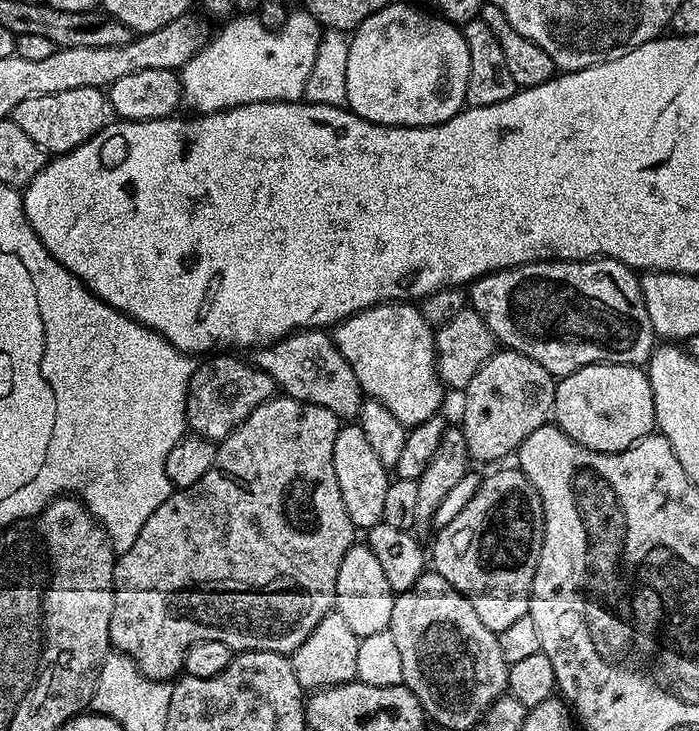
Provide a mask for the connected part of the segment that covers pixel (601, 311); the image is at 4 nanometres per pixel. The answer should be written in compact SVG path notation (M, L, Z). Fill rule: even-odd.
M593 258L591 260L538 260L534 264L518 264L514 268L500 268L496 272L488 272L479 276L470 285L470 306L490 326L497 341L505 349L521 352L527 358L532 358L539 365L544 366L552 377L569 376L583 364L635 364L643 365L654 351L654 333L650 326L650 314L646 310L646 302L642 298L640 276L624 264L607 258Z

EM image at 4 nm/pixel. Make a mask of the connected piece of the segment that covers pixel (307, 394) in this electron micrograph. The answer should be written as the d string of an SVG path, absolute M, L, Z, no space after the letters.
M306 328L293 332L291 336L284 336L272 344L255 349L254 356L256 367L274 378L277 389L283 395L322 406L334 413L341 422L352 422L359 417L365 394L358 378L354 378L354 370L350 370L350 362L342 358L338 346L327 331Z

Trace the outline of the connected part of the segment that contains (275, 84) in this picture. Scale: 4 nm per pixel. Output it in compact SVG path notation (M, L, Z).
M289 11L280 29L262 26L256 14L240 14L229 19L223 25L225 28L217 36L215 33L200 53L179 69L183 107L203 114L254 102L300 100L318 54L322 26L308 11L299 11Z

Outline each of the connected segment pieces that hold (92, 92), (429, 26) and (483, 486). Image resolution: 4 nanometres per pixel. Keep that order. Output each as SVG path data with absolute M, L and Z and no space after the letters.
M98 88L62 90L58 94L42 94L34 98L22 98L14 106L10 117L19 128L48 154L74 150L104 129L110 120L110 105L105 93Z
M389 2L385 8L365 18L351 33L345 98L354 114L376 124L421 128L446 122L465 107L464 81L470 78L470 50L464 48L464 33L443 16L421 8Z
M519 467L500 468L497 472L485 475L478 486L478 494L462 506L454 522L439 529L432 548L430 544L430 564L439 576L446 578L454 590L458 590L474 606L478 618L492 632L499 634L506 626L518 622L518 618L528 615L534 574L538 570L538 558L542 554L544 537L544 511L540 495L521 472Z

